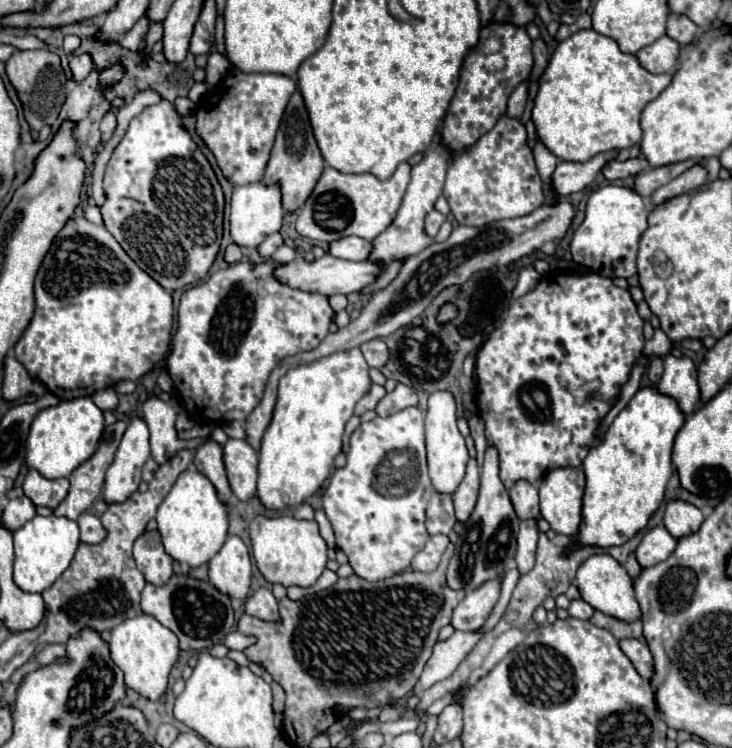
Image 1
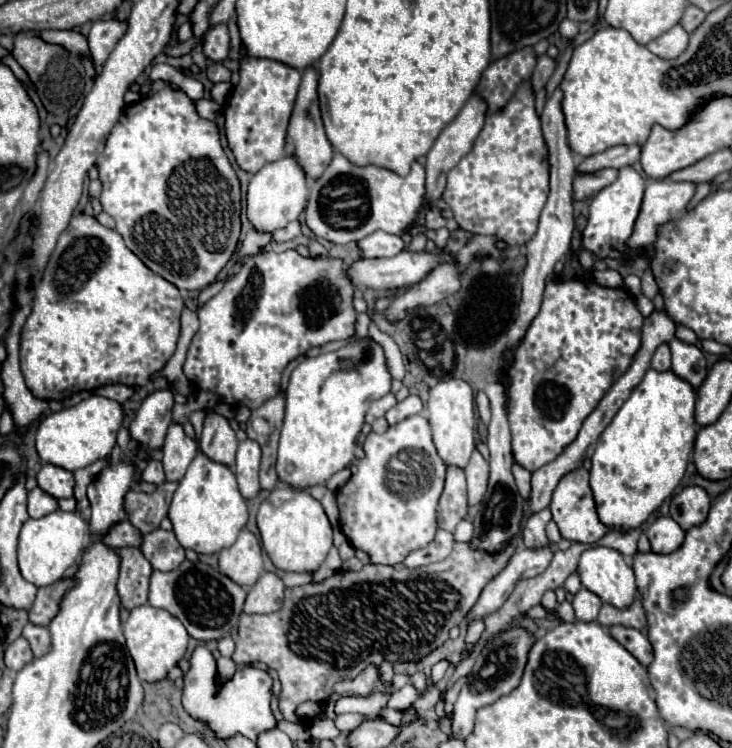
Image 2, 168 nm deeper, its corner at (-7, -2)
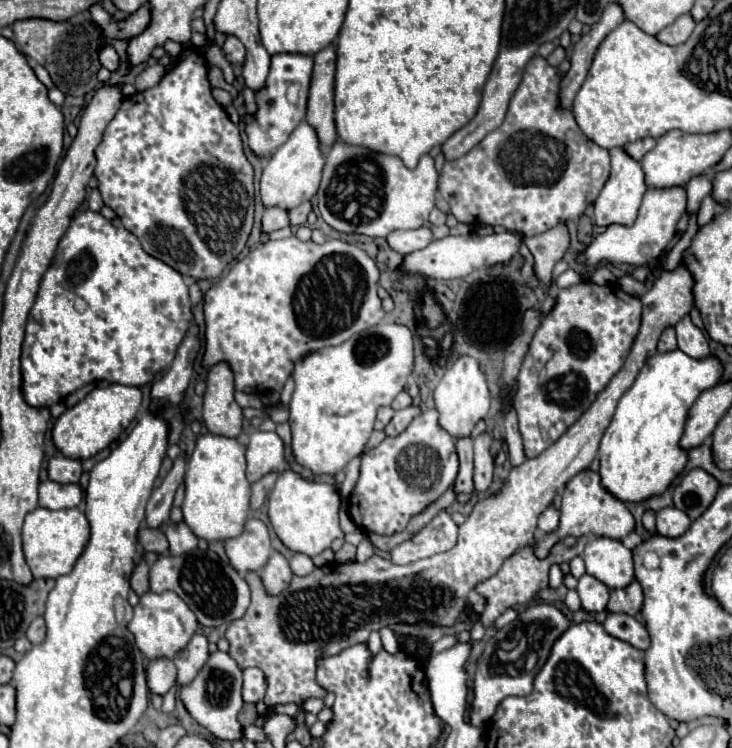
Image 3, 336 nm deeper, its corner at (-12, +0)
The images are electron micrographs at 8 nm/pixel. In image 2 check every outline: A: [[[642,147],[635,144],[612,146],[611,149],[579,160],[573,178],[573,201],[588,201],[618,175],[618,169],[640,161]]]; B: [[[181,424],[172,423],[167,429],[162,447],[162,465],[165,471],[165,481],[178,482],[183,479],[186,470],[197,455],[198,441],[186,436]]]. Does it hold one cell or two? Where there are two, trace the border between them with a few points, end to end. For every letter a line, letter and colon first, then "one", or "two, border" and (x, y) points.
A: two, border (617, 169), (615, 167), (603, 167), (592, 172), (576, 172)
B: one

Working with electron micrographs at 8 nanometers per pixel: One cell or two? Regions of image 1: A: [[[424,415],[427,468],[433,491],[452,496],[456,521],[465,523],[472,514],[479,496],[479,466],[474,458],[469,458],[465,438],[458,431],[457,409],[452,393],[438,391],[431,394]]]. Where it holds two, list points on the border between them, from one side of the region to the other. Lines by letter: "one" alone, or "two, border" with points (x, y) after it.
A: two, border (469, 458), (463, 477), (452, 496)

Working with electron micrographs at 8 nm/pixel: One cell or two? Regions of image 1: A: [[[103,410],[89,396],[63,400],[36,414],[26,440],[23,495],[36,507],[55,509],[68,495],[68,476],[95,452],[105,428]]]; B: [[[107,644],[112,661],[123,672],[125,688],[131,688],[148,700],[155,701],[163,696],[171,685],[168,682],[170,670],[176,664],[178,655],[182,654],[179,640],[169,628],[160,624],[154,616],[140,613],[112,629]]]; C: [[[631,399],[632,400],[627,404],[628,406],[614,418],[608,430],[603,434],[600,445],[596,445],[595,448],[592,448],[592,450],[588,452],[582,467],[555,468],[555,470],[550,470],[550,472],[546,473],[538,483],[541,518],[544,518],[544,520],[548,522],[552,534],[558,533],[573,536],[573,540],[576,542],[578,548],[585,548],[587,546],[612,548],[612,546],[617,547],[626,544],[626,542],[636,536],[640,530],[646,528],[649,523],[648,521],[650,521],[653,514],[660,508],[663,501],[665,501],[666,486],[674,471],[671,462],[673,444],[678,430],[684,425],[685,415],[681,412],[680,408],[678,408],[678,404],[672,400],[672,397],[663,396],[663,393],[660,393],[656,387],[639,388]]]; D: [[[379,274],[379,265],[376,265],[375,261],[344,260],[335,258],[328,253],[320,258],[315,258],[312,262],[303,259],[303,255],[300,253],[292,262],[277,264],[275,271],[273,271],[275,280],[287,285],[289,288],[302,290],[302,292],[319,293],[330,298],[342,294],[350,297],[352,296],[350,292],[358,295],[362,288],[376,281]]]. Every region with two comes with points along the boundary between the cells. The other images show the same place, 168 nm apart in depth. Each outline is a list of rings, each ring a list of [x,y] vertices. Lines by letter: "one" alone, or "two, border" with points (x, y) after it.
A: two, border (26, 470), (29, 468), (36, 469), (48, 479), (56, 479), (61, 476), (67, 479)
B: one
C: two, border (582, 466), (584, 489), (580, 512), (581, 519), (577, 531), (572, 535)
D: one

